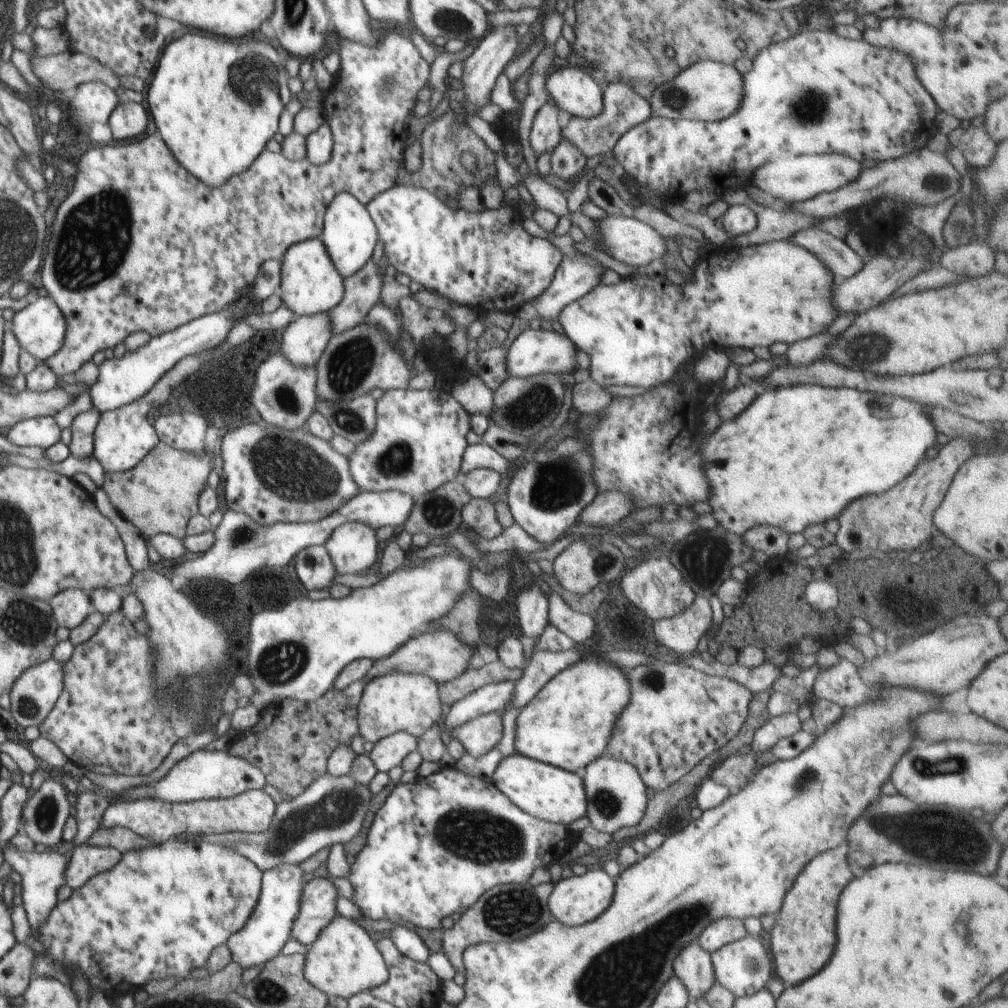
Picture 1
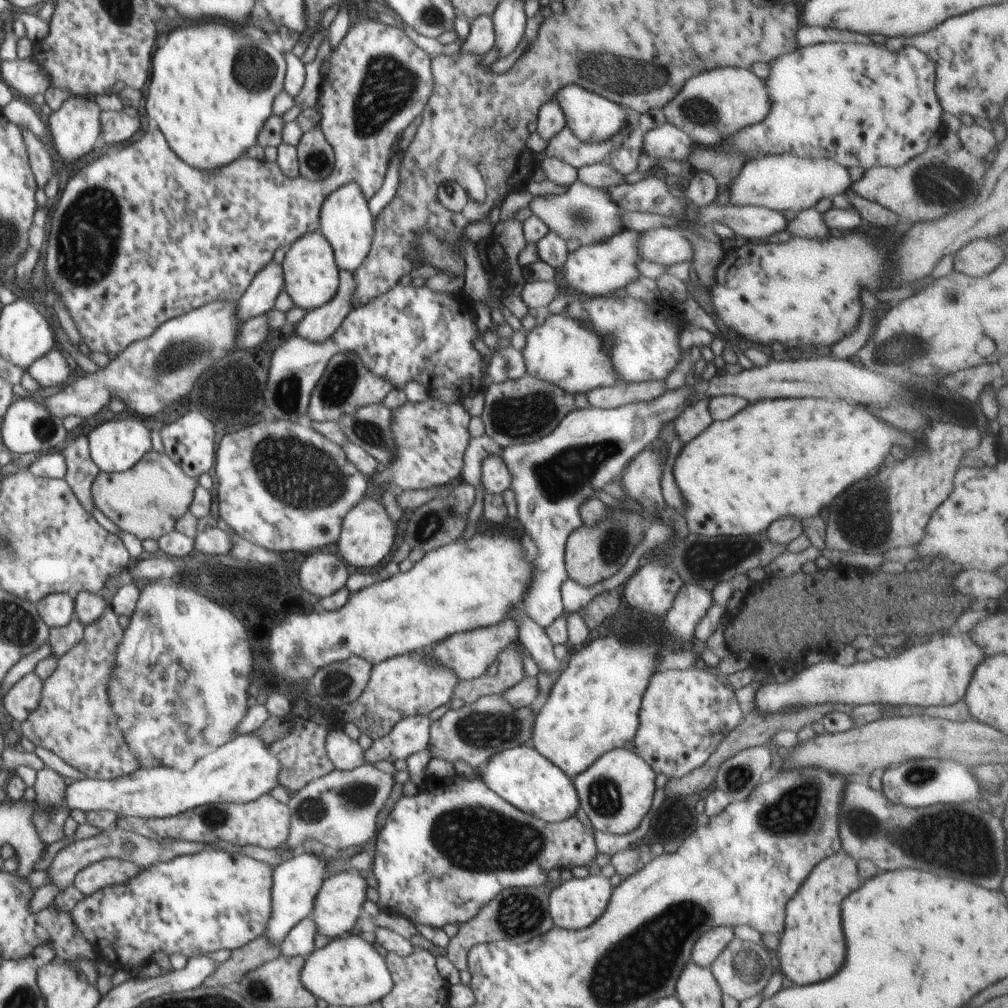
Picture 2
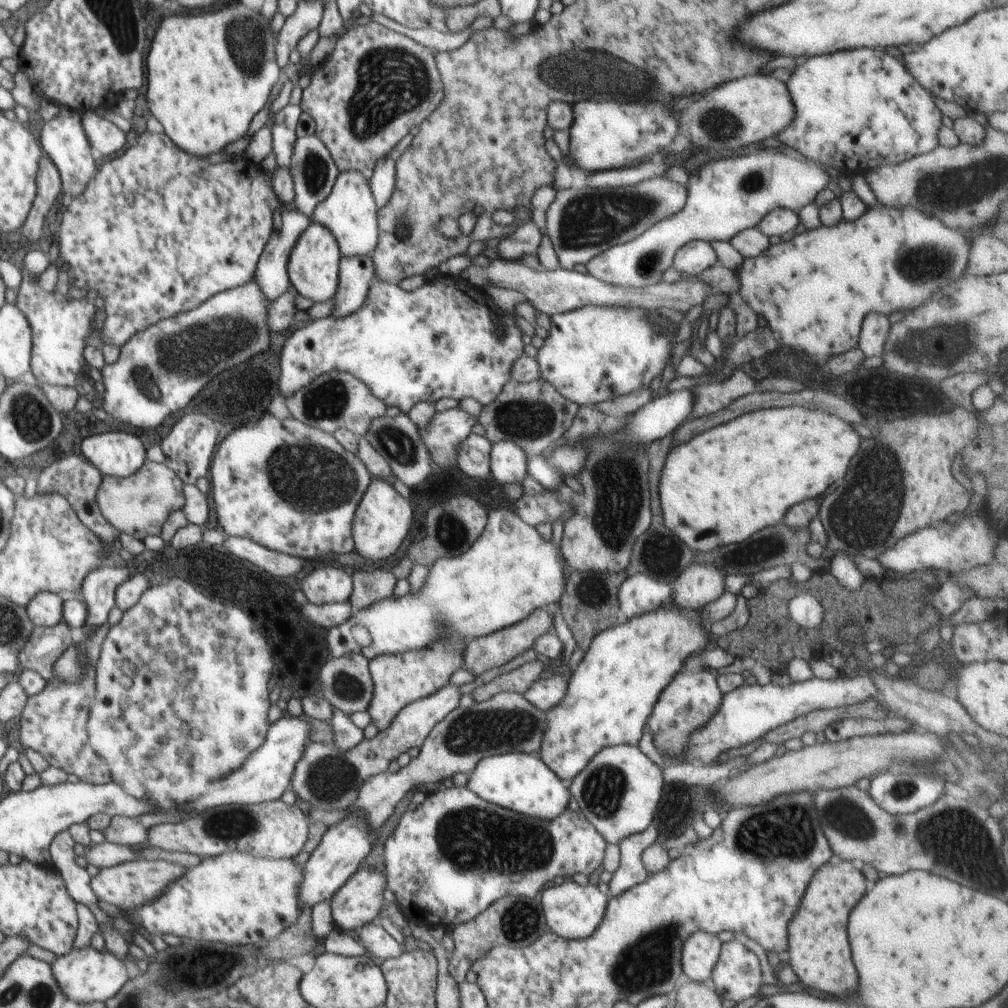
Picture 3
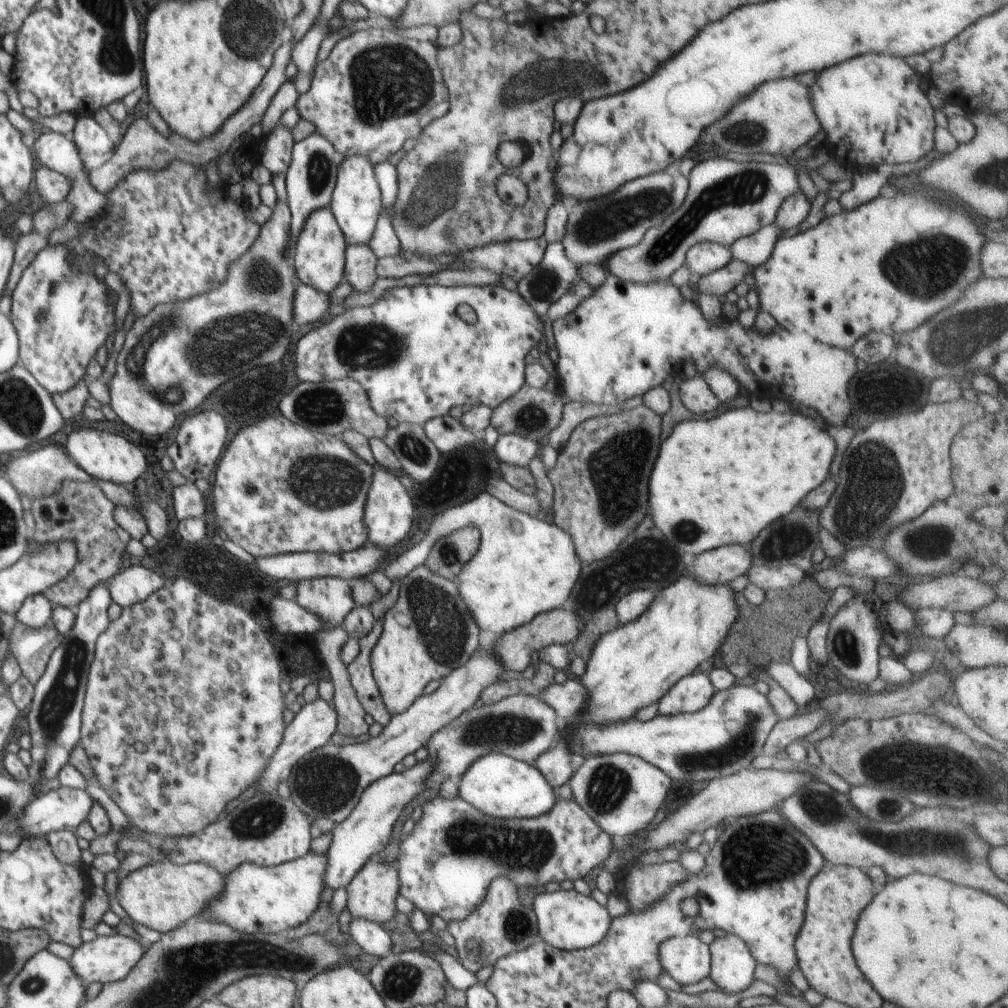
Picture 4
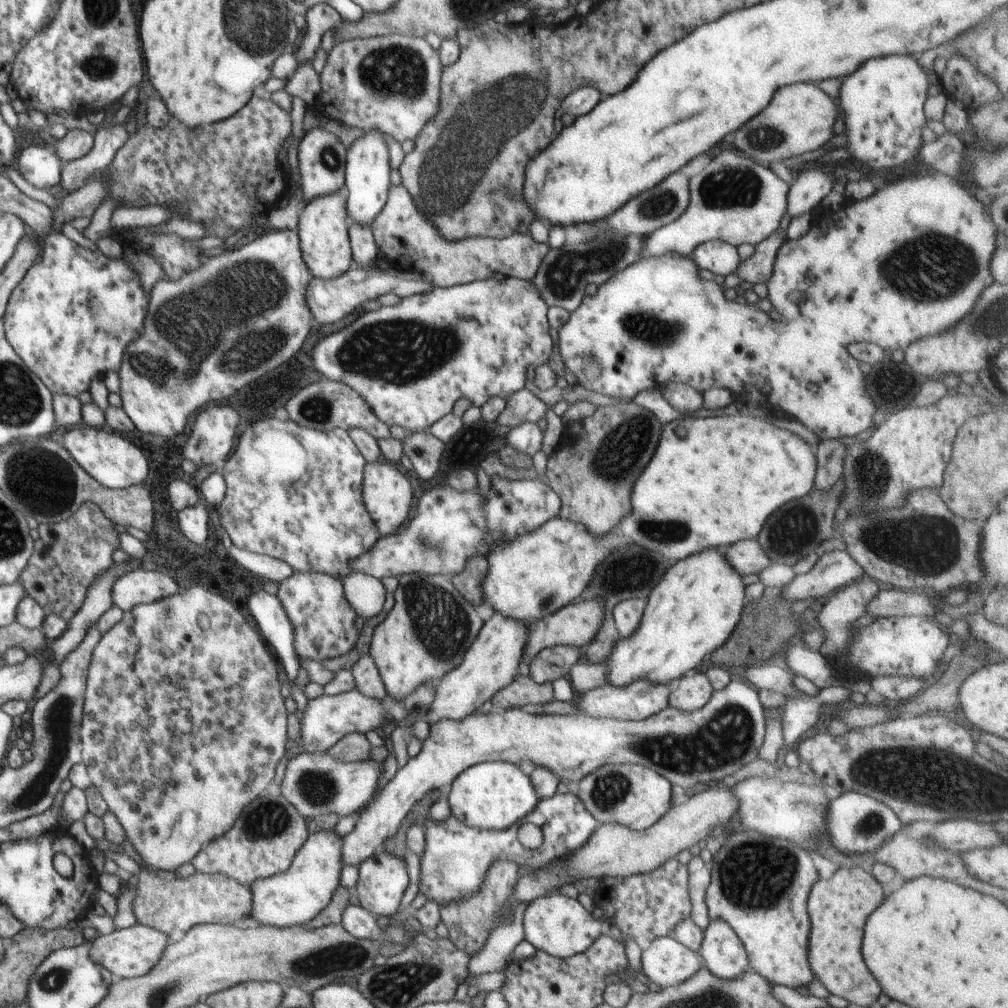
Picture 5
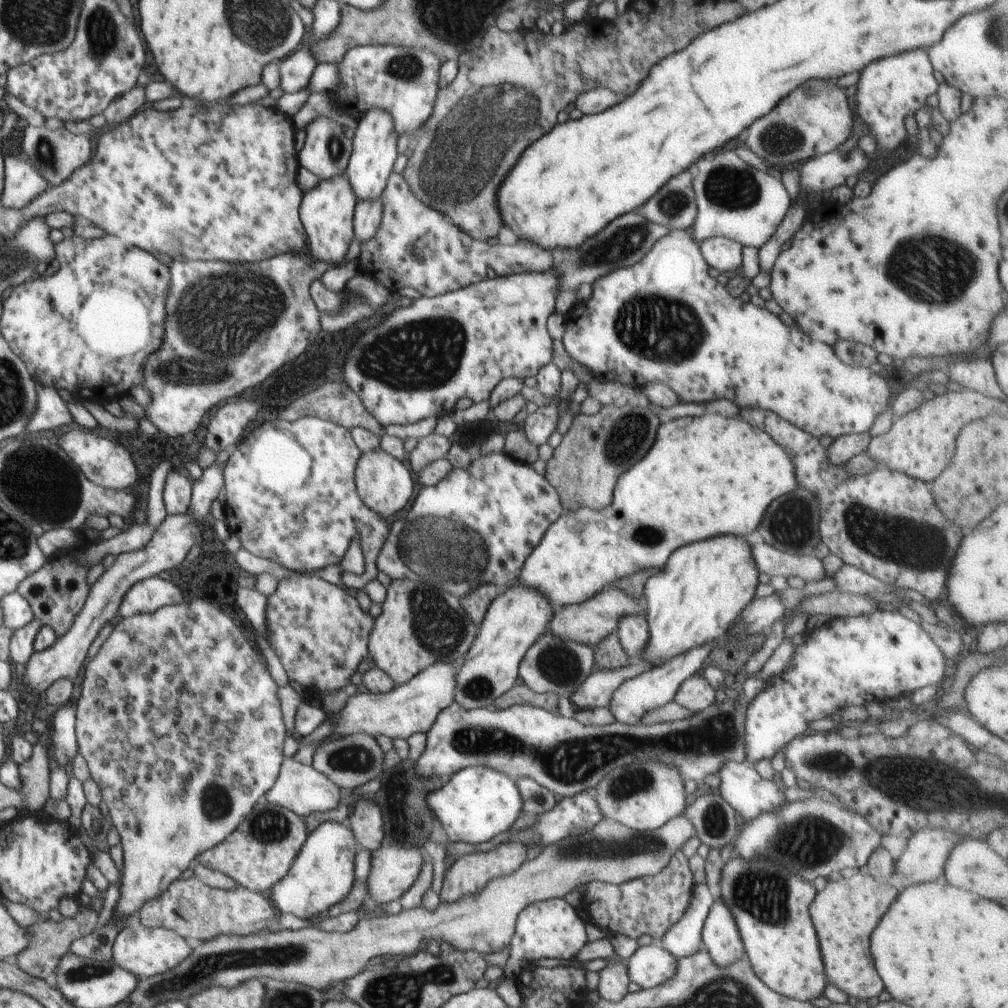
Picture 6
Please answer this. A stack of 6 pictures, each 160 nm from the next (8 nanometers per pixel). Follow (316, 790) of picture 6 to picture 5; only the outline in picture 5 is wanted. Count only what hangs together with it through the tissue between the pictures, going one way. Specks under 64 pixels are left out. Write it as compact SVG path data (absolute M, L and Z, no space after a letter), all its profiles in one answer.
M296 753L286 766L284 779L279 785L281 795L296 807L296 810L307 820L316 818L316 816L324 816L324 814L338 814L339 817L348 816L352 812L359 811L365 806L376 792L378 776L382 764L374 760L363 763L343 763L331 757L326 753Z

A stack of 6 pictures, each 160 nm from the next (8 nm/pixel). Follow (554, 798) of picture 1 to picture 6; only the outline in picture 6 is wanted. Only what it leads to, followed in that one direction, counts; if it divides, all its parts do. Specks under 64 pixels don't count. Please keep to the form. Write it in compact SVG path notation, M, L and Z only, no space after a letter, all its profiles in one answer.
M473 766L455 772L450 780L425 798L452 842L482 844L508 830L522 815L523 800L515 780L490 767Z

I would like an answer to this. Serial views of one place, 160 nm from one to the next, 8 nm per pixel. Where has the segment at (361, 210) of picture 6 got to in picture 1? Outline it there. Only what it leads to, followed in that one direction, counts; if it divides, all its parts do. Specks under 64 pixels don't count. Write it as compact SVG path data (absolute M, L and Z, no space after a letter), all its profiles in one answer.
M328 312L295 317L283 332L280 353L298 366L316 365L332 336Z

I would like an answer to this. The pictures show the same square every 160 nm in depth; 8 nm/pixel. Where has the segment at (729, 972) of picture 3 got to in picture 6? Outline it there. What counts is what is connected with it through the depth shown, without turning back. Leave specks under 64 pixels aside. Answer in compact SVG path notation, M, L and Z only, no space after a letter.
M719 898L712 903L701 932L704 948L712 960L722 968L745 955L742 937L735 916Z

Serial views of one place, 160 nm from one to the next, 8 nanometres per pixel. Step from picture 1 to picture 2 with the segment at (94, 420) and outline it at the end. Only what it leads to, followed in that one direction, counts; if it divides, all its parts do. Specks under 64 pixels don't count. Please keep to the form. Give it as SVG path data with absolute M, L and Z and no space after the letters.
M80 436L59 450L66 461L64 480L70 485L79 503L92 514L95 502L91 486L100 470L90 456L87 436Z

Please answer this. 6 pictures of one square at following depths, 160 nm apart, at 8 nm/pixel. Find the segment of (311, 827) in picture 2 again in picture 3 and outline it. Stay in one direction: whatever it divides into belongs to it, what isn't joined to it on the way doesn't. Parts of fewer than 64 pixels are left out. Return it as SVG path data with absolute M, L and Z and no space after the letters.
M504 691L487 701L475 702L468 708L458 706L436 723L418 757L410 761L408 766L400 768L397 773L387 770L367 779L350 809L330 812L310 808L304 810L310 822L322 821L328 828L342 820L350 811L364 811L371 829L378 834L379 828L394 812L395 806L412 788L428 782L440 783L458 773L470 774L479 760L490 755L511 752L538 754L546 729L547 714L520 693Z

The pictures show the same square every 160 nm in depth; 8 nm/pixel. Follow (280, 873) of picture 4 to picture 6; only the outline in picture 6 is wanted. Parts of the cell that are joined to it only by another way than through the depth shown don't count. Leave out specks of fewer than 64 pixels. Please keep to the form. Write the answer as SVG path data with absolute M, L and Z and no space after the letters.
M345 822L321 823L307 836L288 874L271 890L270 902L277 914L294 914L298 918L310 919L318 913L328 912L331 906L344 900L355 883L355 858L359 848Z

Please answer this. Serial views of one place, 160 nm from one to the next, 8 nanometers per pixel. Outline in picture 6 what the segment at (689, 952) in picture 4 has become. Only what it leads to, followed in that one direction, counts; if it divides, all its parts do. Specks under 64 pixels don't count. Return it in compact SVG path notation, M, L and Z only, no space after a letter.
M659 942L641 946L626 961L629 979L642 989L651 989L674 976L677 958Z

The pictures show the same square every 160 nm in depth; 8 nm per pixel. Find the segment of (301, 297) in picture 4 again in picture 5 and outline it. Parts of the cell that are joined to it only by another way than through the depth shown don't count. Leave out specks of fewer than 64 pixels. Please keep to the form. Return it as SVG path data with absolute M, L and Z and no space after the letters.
M351 266L344 274L331 279L312 277L307 288L307 303L311 308L313 318L318 324L334 324L344 316L352 314L364 302L377 300L382 294L390 293L396 296L409 297L417 295L434 287L416 273L399 274L396 270L384 270L376 267L372 269L358 269Z

